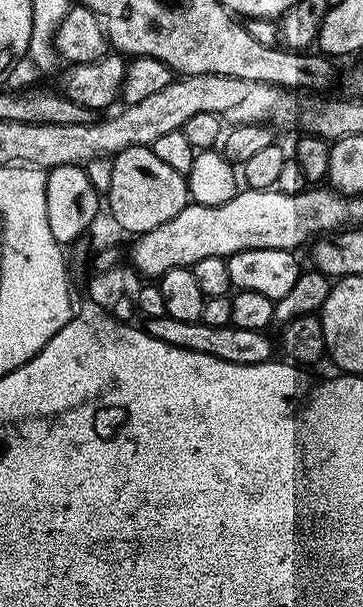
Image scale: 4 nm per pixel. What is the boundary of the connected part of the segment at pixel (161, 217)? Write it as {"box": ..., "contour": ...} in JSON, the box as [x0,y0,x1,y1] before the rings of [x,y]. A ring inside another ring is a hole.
{"box":[105,146,189,236],"contour":[[[150,146],[125,148],[120,154],[111,158],[111,163],[113,164],[113,177],[109,188],[105,191],[105,197],[113,210],[114,217],[118,219],[121,228],[128,235],[138,236],[157,228],[157,224],[165,224],[165,220],[173,220],[173,216],[177,216],[177,212],[181,212],[181,208],[189,204],[186,177],[173,168],[169,168],[169,164],[162,162],[157,152],[153,152]]]}

